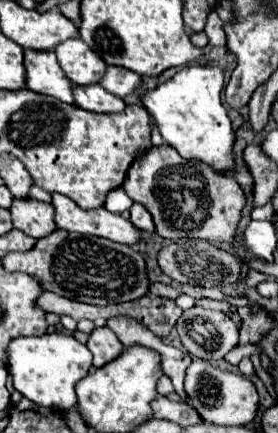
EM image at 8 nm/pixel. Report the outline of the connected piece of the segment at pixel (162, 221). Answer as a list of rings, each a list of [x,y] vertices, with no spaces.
[[[164,144],[150,148],[148,154],[132,164],[122,188],[152,214],[156,232],[162,238],[196,238],[234,246],[236,228],[246,204],[244,192],[234,178],[218,174],[196,160],[184,160],[172,146]]]

